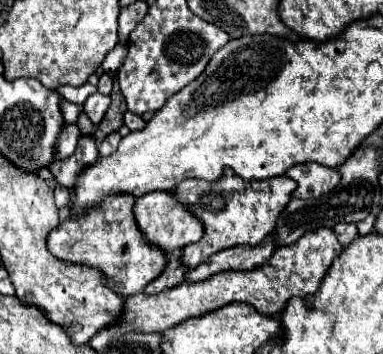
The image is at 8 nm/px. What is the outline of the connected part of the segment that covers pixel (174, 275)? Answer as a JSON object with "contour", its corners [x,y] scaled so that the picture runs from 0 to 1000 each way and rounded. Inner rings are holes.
{"contour":[[[433,712],[433,757],[423,768],[428,774],[418,774],[413,785],[402,785],[376,814],[376,825],[402,831],[402,825],[418,825],[418,819],[428,819],[439,808],[454,808],[454,802],[480,797],[480,757],[470,746],[470,718],[465,712]]]}

